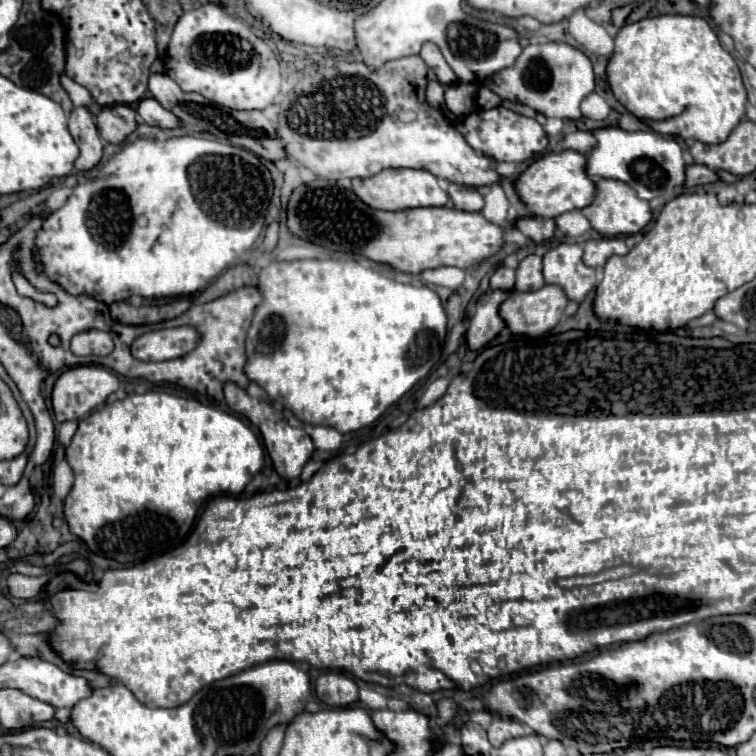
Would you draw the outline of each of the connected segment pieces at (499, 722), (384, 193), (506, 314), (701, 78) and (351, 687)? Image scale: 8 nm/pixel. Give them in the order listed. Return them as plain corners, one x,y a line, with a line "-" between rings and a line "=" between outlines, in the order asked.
497,718
489,728
487,728
487,736
491,740
493,746
503,744
505,740
511,740
515,736
525,736
525,728
523,724
519,724
517,720
511,718
=
389,168
381,170
369,178
353,178
351,190
371,208
377,210
405,210
419,206
445,206
449,202
447,192
439,186
439,180
427,170
409,170
409,168
=
545,284
535,292
515,292
501,304
501,316
513,334
543,336
557,326
567,302
563,288
=
665,14
623,26
615,38
615,52
607,66
607,80
615,98
631,114
651,122
649,126
665,136
719,144
727,140
731,130
745,116
747,90
739,68
731,54
723,52
713,28
697,16
=
325,672
315,682
315,692
329,706
351,706
359,700
355,680
343,672

